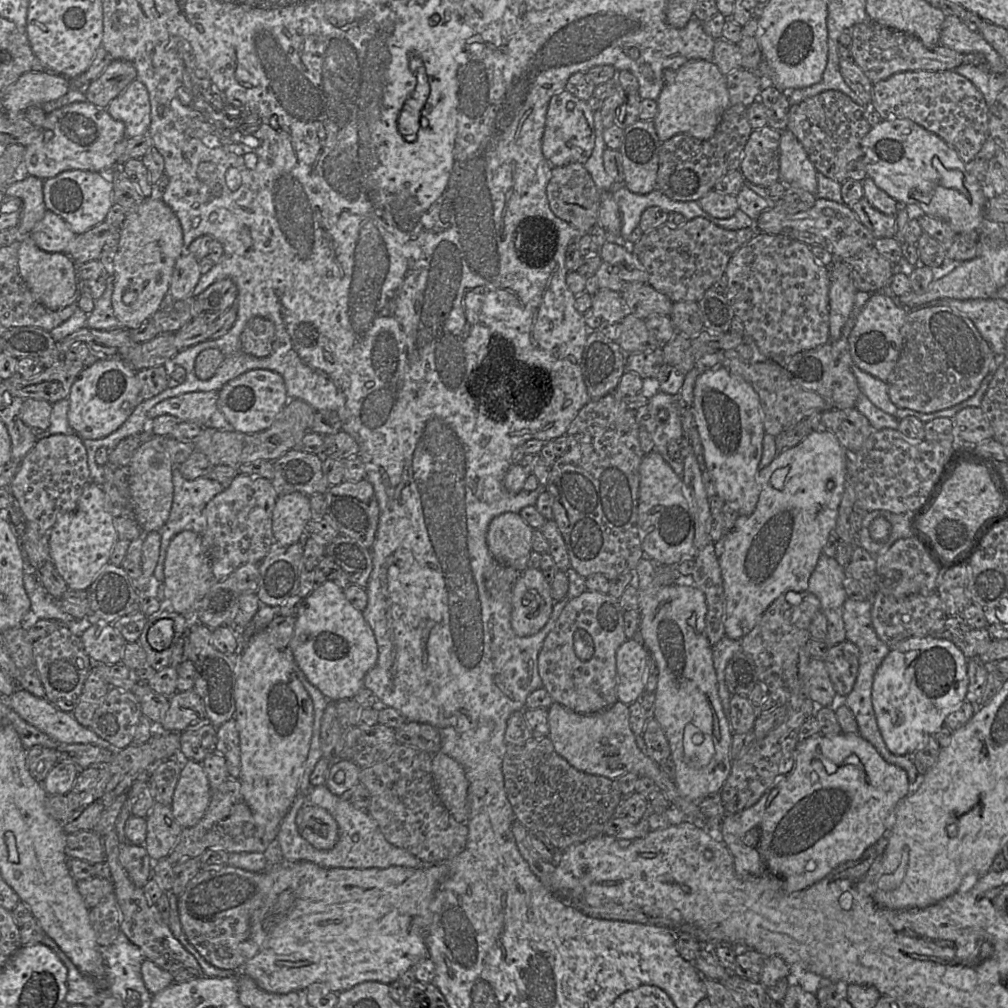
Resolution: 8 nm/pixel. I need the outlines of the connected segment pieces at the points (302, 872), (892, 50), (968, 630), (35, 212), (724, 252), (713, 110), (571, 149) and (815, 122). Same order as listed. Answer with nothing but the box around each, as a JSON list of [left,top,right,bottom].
[[241,860,448,994],[839,21,983,85],[928,615,993,659],[4,176,47,239],[630,217,758,303],[653,59,731,142],[542,90,595,167],[787,90,872,184]]

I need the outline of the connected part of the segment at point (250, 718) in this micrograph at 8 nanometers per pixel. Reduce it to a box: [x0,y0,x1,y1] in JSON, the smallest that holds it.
[233,629,314,824]

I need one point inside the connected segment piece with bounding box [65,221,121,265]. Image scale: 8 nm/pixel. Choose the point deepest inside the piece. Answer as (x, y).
(89, 246)

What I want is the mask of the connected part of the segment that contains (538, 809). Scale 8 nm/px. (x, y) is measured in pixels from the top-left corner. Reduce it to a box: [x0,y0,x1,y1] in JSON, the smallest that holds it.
[502,736,623,850]

